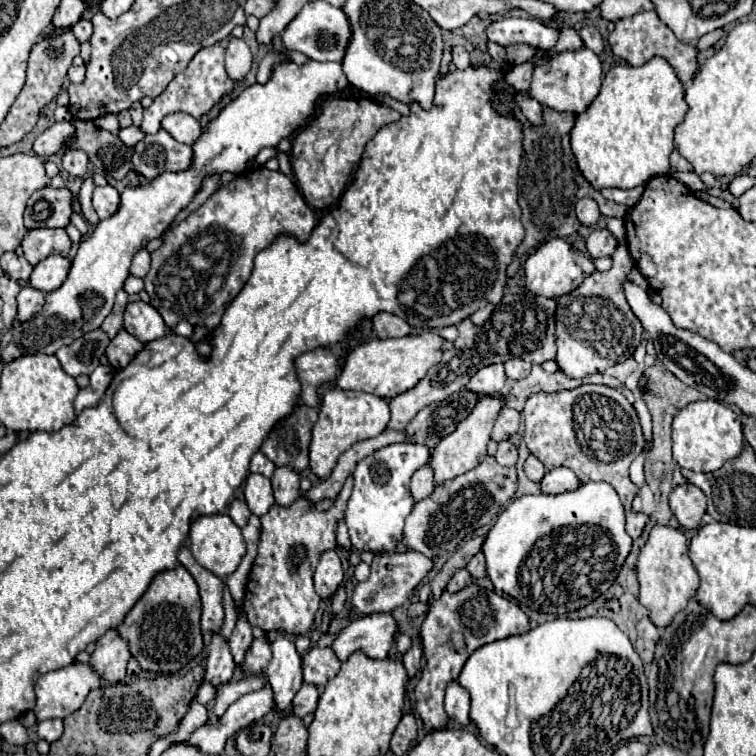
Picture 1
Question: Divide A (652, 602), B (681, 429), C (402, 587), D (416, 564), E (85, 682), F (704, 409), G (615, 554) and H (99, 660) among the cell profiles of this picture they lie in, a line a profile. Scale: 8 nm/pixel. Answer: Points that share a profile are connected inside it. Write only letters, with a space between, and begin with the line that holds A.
A
B F
C D
E
G
H

